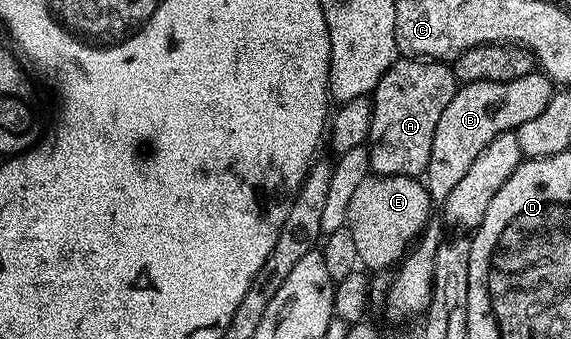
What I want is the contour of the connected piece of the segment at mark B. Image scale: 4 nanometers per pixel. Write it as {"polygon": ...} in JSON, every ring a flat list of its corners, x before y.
{"polygon":[[539,70,511,82,469,83,456,89,434,131,433,148,423,176,432,203,443,203,453,186,465,176,465,171,493,138,515,131,530,119,537,118,554,93,554,83]]}

